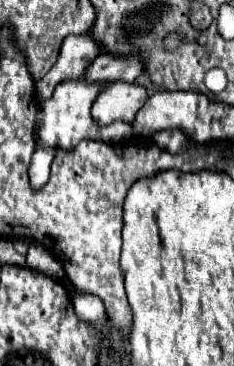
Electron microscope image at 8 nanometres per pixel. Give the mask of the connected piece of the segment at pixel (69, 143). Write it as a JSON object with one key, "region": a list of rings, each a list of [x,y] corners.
{"region":[[[63,81],[57,85],[49,101],[41,101],[37,121],[35,121],[35,143],[37,147],[55,147],[63,151],[73,151],[81,141],[103,141],[103,143],[125,143],[129,141],[131,129],[129,123],[113,123],[105,129],[99,129],[91,117],[91,105],[101,91],[99,85],[87,85],[83,81]]]}

